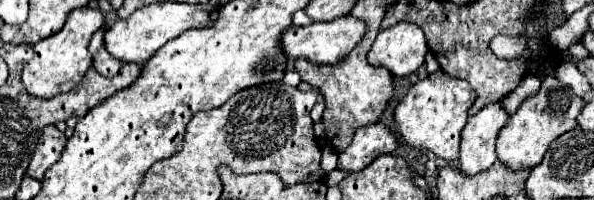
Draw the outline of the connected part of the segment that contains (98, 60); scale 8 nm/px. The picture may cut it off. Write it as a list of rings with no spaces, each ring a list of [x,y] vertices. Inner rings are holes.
[[[100,28],[88,46],[92,58],[94,58],[94,68],[102,74],[102,76],[116,76],[122,68],[122,62],[116,60],[114,56],[110,56],[110,52],[104,46],[104,28]]]

